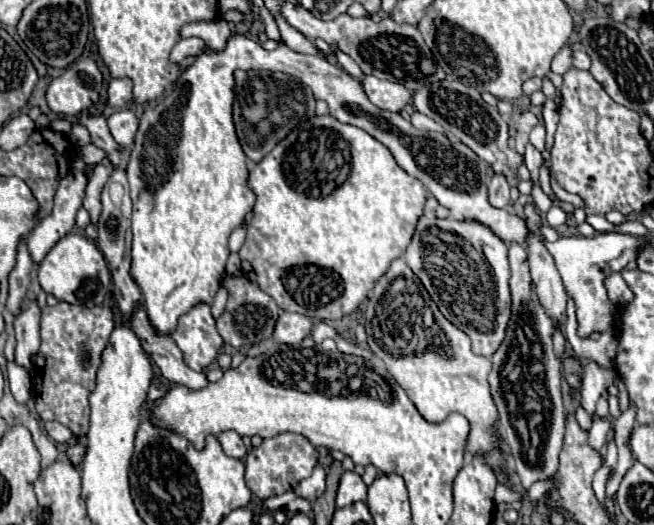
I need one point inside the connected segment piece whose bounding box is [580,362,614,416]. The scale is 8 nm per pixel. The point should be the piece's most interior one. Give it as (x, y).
(595, 381)

